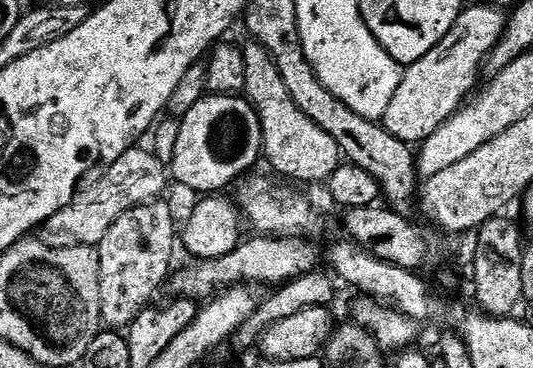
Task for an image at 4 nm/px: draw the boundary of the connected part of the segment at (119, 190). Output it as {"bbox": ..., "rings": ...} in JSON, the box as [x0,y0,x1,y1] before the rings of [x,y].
{"bbox":[49,145,167,245],"rings":[[[138,145],[131,147],[109,164],[105,168],[106,172],[95,183],[87,182],[63,211],[50,218],[49,226],[63,231],[70,238],[67,240],[75,244],[97,245],[104,241],[104,233],[108,233],[108,229],[116,225],[116,221],[125,211],[161,200],[166,191],[167,164],[153,150],[141,151],[140,148]]]}

